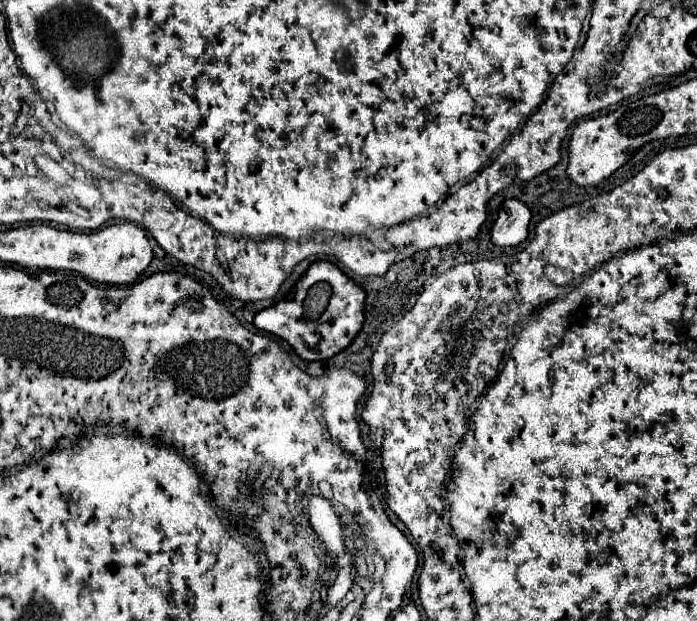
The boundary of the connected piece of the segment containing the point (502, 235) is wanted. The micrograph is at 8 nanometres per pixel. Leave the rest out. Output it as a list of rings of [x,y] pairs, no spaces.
[[[505,200],[491,230],[493,244],[507,248],[521,244],[529,234],[531,212],[521,200]]]

